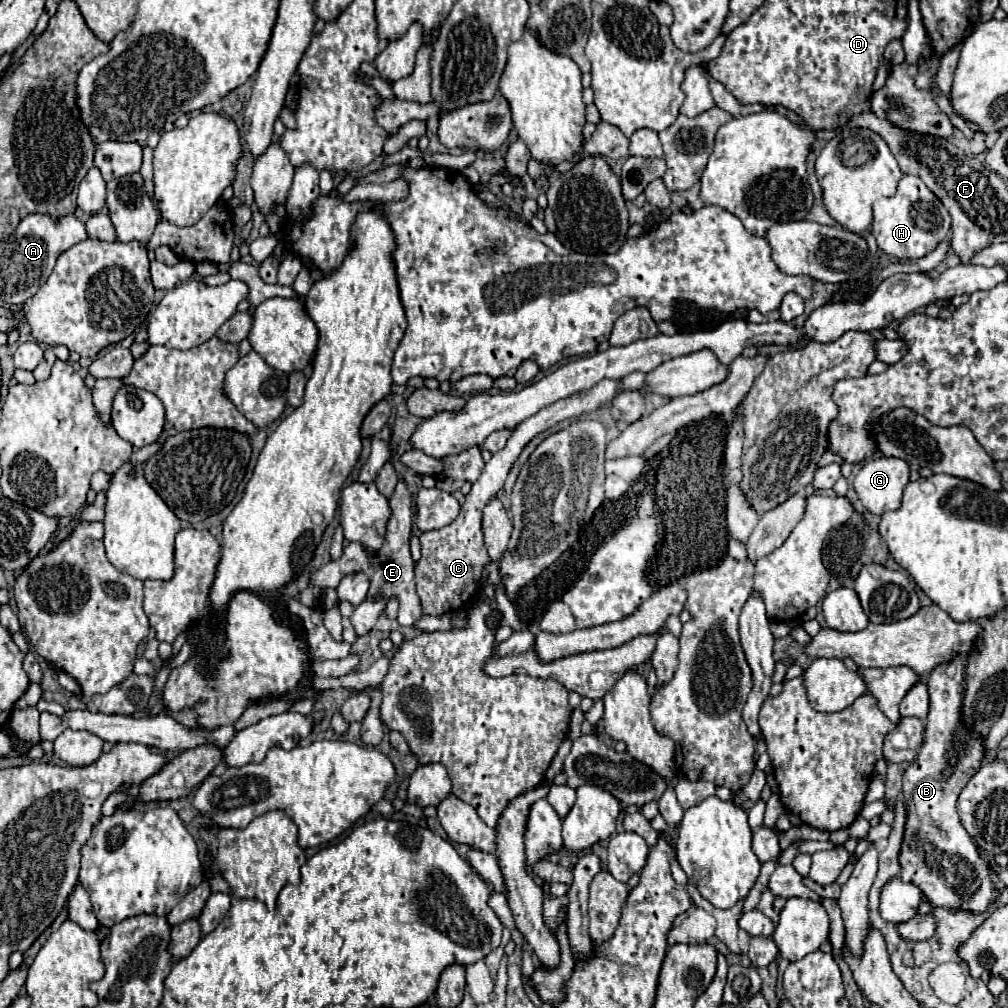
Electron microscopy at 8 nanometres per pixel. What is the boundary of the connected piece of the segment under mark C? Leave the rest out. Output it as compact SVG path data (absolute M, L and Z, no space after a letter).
M604 378L594 388L590 388L588 392L584 390L584 392L576 392L568 398L562 398L562 400L538 410L528 420L524 420L514 430L514 434L510 436L506 446L502 450L498 450L490 458L490 462L486 462L480 478L472 484L472 492L466 496L466 502L462 504L458 518L440 530L430 530L430 532L424 532L420 536L422 558L416 564L416 570L414 570L416 578L414 580L416 580L416 592L418 592L424 614L442 616L442 614L452 612L452 610L468 608L480 596L480 590L484 588L482 570L490 560L486 546L484 546L484 536L482 536L482 504L486 504L486 500L490 500L490 496L496 496L496 492L504 486L508 470L514 464L514 460L520 456L522 448L542 430L548 430L562 420L570 420L570 418L576 418L580 414L594 412L596 408L608 404L614 398L616 390L620 390L620 386L622 386L620 380Z

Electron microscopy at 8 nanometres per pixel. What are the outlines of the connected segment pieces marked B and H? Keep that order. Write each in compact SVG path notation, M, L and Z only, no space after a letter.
M958 654L950 662L938 664L928 676L930 712L926 718L924 744L918 752L918 758L904 772L904 804L908 808L908 822L906 822L906 832L902 840L902 852L900 852L900 864L902 864L900 876L902 880L910 880L918 884L918 888L930 900L932 906L954 908L954 910L970 908L972 912L978 914L978 912L984 912L994 902L994 898L998 896L998 888L990 880L990 866L980 858L976 844L970 840L968 832L962 828L958 812L956 812L958 792L966 786L966 780L974 776L974 772L980 768L982 758L984 758L982 738L966 730L960 720L964 666L966 666L966 660L962 654Z
M904 176L898 182L898 190L890 198L880 198L874 202L874 222L872 232L876 236L878 248L892 258L918 260L932 252L950 234L950 214L942 202L926 188L918 176Z

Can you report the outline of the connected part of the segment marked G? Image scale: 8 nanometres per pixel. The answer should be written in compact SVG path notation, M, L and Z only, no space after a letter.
M870 458L854 474L854 490L872 514L898 510L904 486L910 480L910 468L902 458Z

